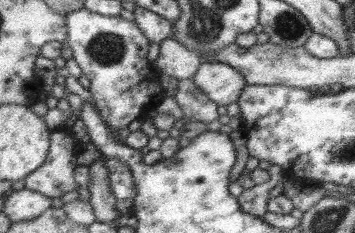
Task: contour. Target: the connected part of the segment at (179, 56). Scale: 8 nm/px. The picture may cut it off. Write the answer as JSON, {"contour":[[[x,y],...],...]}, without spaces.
{"contour":[[[169,37],[160,43],[156,63],[156,70],[160,73],[177,80],[192,80],[203,59],[197,52],[187,49],[182,43]]]}

